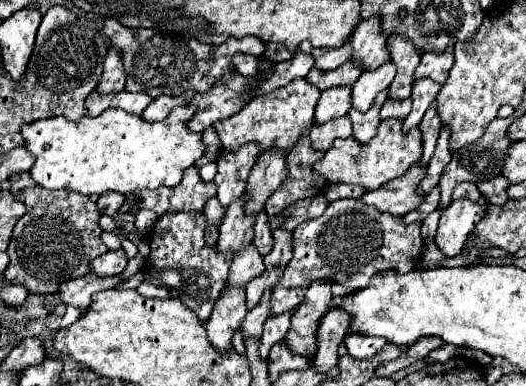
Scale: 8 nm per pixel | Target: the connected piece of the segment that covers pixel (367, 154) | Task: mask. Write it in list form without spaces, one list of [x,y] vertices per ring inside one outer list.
[[[383,119],[379,123],[375,139],[371,139],[369,143],[359,143],[355,137],[337,139],[333,147],[323,155],[323,159],[313,165],[313,169],[327,177],[329,183],[357,183],[363,185],[367,191],[373,191],[387,181],[401,177],[423,155],[423,139],[419,127],[403,133],[401,123],[403,121],[399,119]]]

